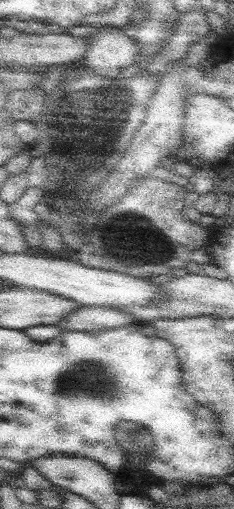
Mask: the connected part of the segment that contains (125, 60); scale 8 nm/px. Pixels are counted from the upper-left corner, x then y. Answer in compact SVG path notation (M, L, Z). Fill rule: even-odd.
M99 27L92 33L86 64L96 75L106 79L121 78L135 64L137 46L122 29Z

